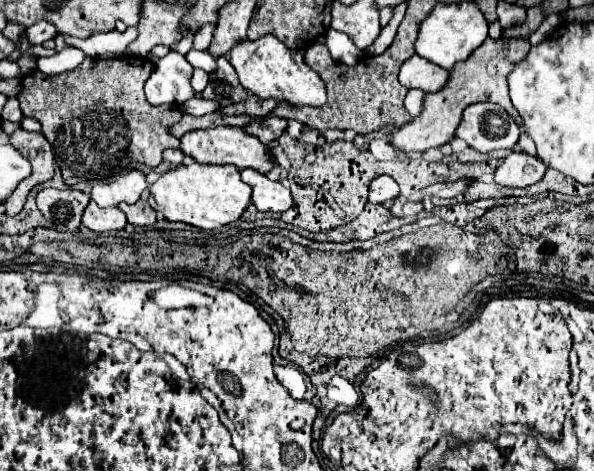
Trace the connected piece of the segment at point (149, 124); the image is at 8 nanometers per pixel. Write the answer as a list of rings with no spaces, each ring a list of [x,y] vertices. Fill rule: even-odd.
[[[122,55],[122,57],[114,57],[114,59],[102,59],[102,57],[94,57],[94,59],[92,59],[92,57],[86,57],[84,63],[78,65],[74,71],[66,71],[66,73],[56,75],[56,77],[48,77],[48,75],[42,75],[42,73],[32,73],[32,75],[28,75],[28,77],[22,79],[24,89],[22,89],[20,95],[18,95],[18,101],[22,99],[22,101],[20,101],[20,109],[22,109],[22,113],[24,113],[26,117],[34,117],[36,121],[42,123],[42,133],[44,133],[44,137],[46,137],[46,139],[50,141],[50,145],[52,145],[52,151],[54,151],[54,155],[56,155],[56,161],[58,161],[58,165],[60,165],[60,169],[62,169],[62,177],[64,177],[66,183],[74,185],[74,183],[80,183],[80,181],[108,179],[108,177],[116,175],[118,171],[126,169],[126,163],[130,163],[130,161],[138,161],[138,163],[144,163],[144,165],[148,165],[148,167],[156,167],[156,165],[162,161],[164,149],[168,149],[168,147],[176,149],[176,147],[178,147],[178,139],[170,135],[170,127],[172,127],[174,123],[178,123],[178,119],[181,119],[183,114],[180,109],[175,106],[163,105],[159,107],[146,103],[146,97],[144,97],[144,81],[146,81],[146,79],[148,79],[148,59],[134,57],[134,55]],[[92,137],[98,137],[98,145],[102,145],[102,153],[112,153],[112,155],[100,155],[100,147],[98,147],[98,151],[94,151],[94,149],[90,147],[90,145],[92,145]]]

